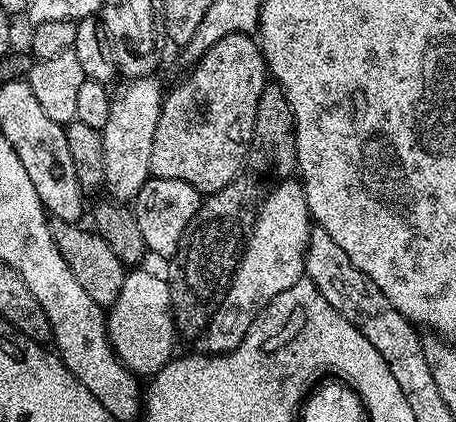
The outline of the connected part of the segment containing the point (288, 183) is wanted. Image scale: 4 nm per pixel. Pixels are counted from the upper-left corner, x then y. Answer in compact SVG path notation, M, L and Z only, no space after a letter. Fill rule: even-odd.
M292 177L279 180L275 185L277 187L272 192L269 190L260 200L256 224L248 234L244 256L232 275L232 284L226 289L226 297L222 297L222 305L218 305L208 321L207 350L213 355L225 355L238 349L238 345L242 345L242 337L246 337L250 325L254 325L258 313L262 313L262 309L266 309L274 297L290 289L290 285L305 278L304 258L314 224L312 214L308 212L304 185Z

